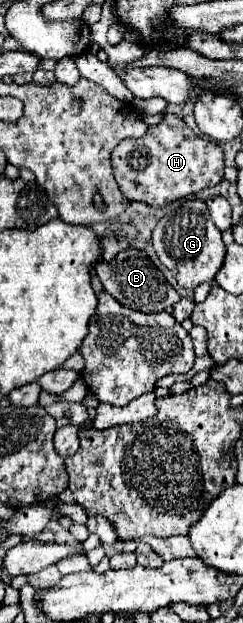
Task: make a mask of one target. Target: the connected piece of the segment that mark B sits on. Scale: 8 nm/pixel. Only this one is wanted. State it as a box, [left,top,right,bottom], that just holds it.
[94,248,180,312]

